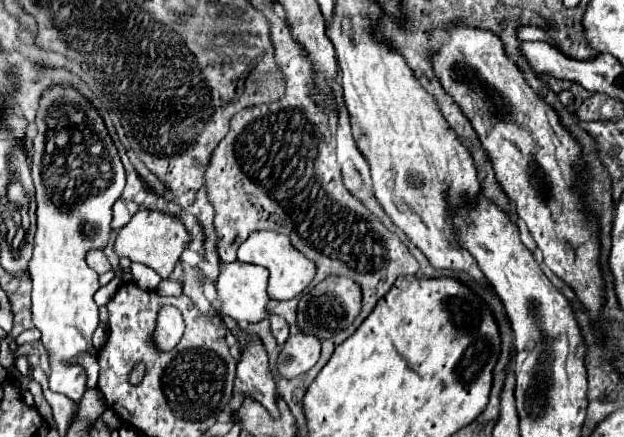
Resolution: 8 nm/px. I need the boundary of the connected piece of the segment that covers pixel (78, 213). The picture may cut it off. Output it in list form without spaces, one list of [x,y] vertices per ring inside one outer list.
[[[50,86],[42,92],[38,114],[36,114],[38,134],[32,148],[32,178],[36,186],[36,238],[34,252],[28,262],[28,274],[32,278],[32,320],[42,332],[42,342],[50,354],[52,374],[50,390],[68,396],[79,403],[86,392],[86,374],[80,366],[68,366],[66,360],[82,352],[96,352],[92,344],[92,334],[98,326],[98,306],[94,304],[94,294],[100,288],[98,274],[86,264],[86,254],[90,250],[104,250],[110,240],[112,204],[120,198],[126,184],[126,170],[118,156],[118,150],[104,126],[102,116],[72,86]]]

